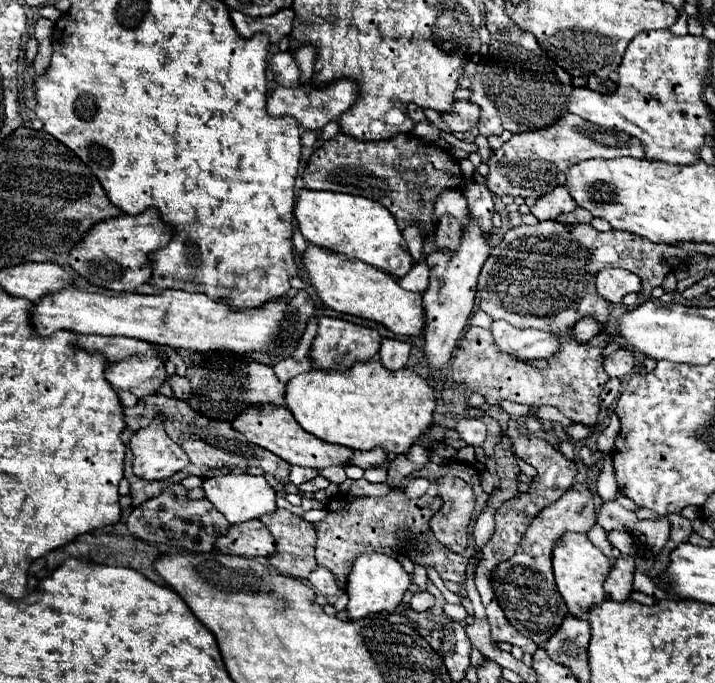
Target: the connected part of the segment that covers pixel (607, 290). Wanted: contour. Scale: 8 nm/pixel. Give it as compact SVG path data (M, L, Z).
M604 268L596 276L596 290L602 298L616 304L628 292L640 292L640 278L622 268Z

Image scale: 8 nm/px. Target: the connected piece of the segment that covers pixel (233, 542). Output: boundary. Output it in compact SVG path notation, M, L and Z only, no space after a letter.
M260 520L232 524L224 538L216 540L216 548L222 554L248 556L248 558L270 558L276 554L276 540L268 534L268 528Z

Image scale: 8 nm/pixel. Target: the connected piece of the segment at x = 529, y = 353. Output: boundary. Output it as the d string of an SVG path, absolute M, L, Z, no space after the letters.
M494 320L492 336L502 354L508 354L514 360L530 362L530 360L546 360L550 362L564 342L560 334L552 334L550 330L536 328L516 328L506 320Z

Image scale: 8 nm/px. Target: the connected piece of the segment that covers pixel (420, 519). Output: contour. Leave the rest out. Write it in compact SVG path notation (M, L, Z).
M404 486L390 490L386 496L380 496L380 498L354 498L354 496L348 496L348 494L342 494L342 492L340 492L340 494L332 496L332 500L328 502L328 516L326 516L326 518L316 526L316 532L318 532L318 542L316 542L316 560L318 560L320 566L326 566L328 570L332 570L332 572L338 576L340 586L344 586L344 580L346 580L346 576L350 574L350 568L352 568L352 564L354 564L354 560L356 560L358 556L362 556L362 554L366 554L366 552L382 552L382 554L396 556L396 554L392 554L392 552L398 550L398 552L402 552L402 554L408 554L414 562L418 562L418 564L422 564L422 566L434 566L434 568L440 572L442 580L452 580L452 582L458 584L458 582L462 582L464 576L466 576L466 572L464 572L464 568L462 568L462 566L466 566L466 558L464 558L462 554L454 554L454 552L450 552L446 546L440 546L440 542L436 542L436 538L434 538L434 534L432 534L432 530L430 530L430 518L432 518L432 496L426 494L426 496L422 496L422 498L412 500L412 498L408 498L408 496L404 494Z

